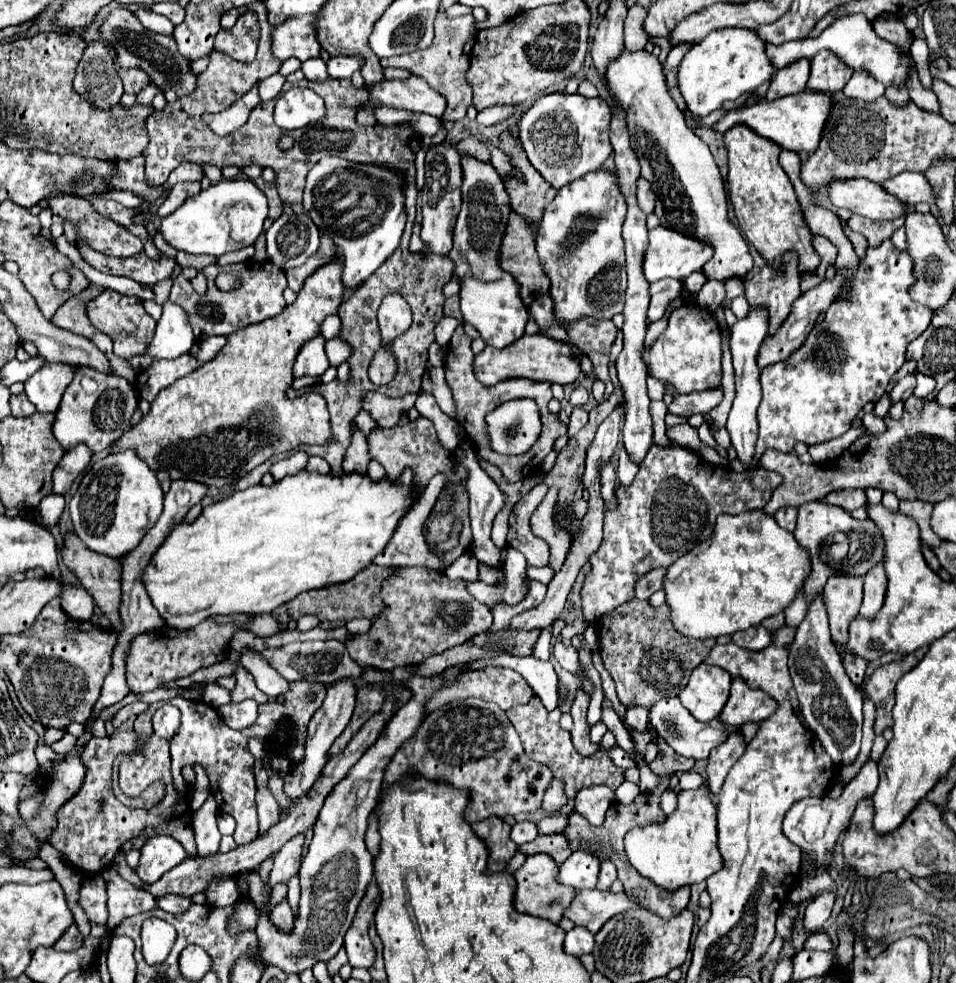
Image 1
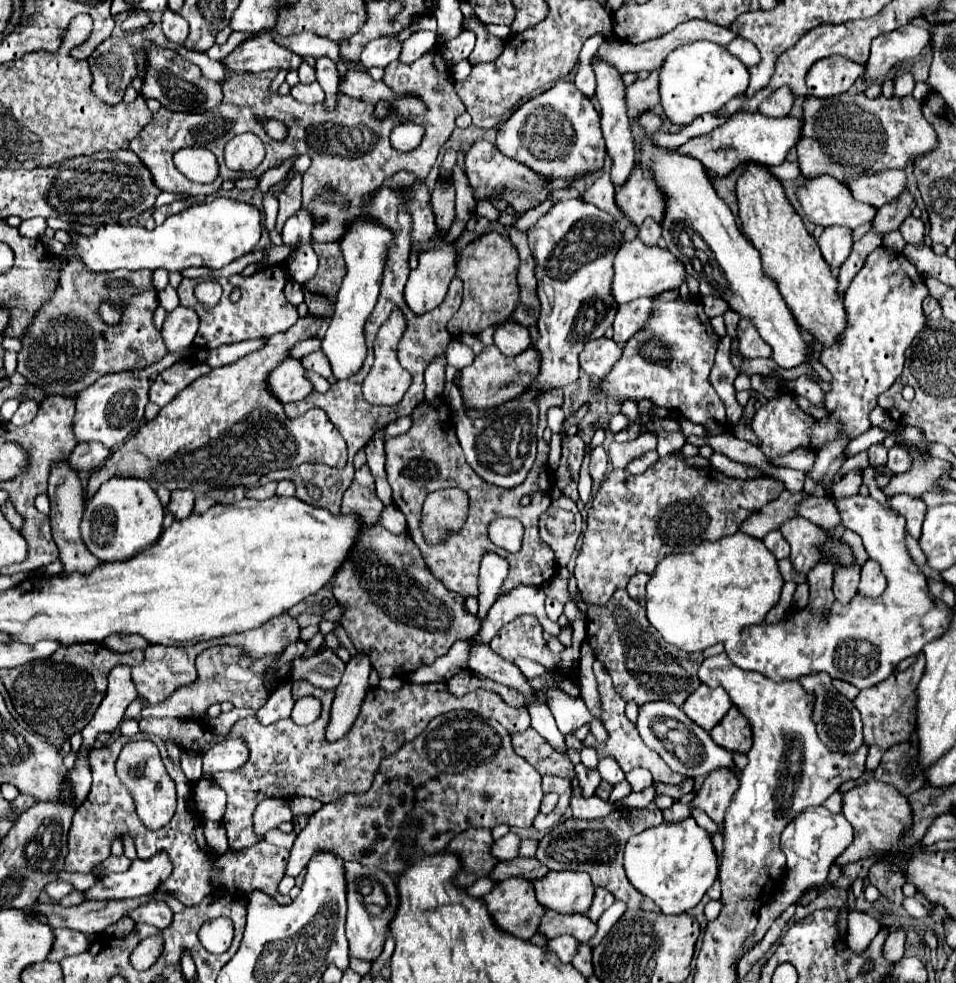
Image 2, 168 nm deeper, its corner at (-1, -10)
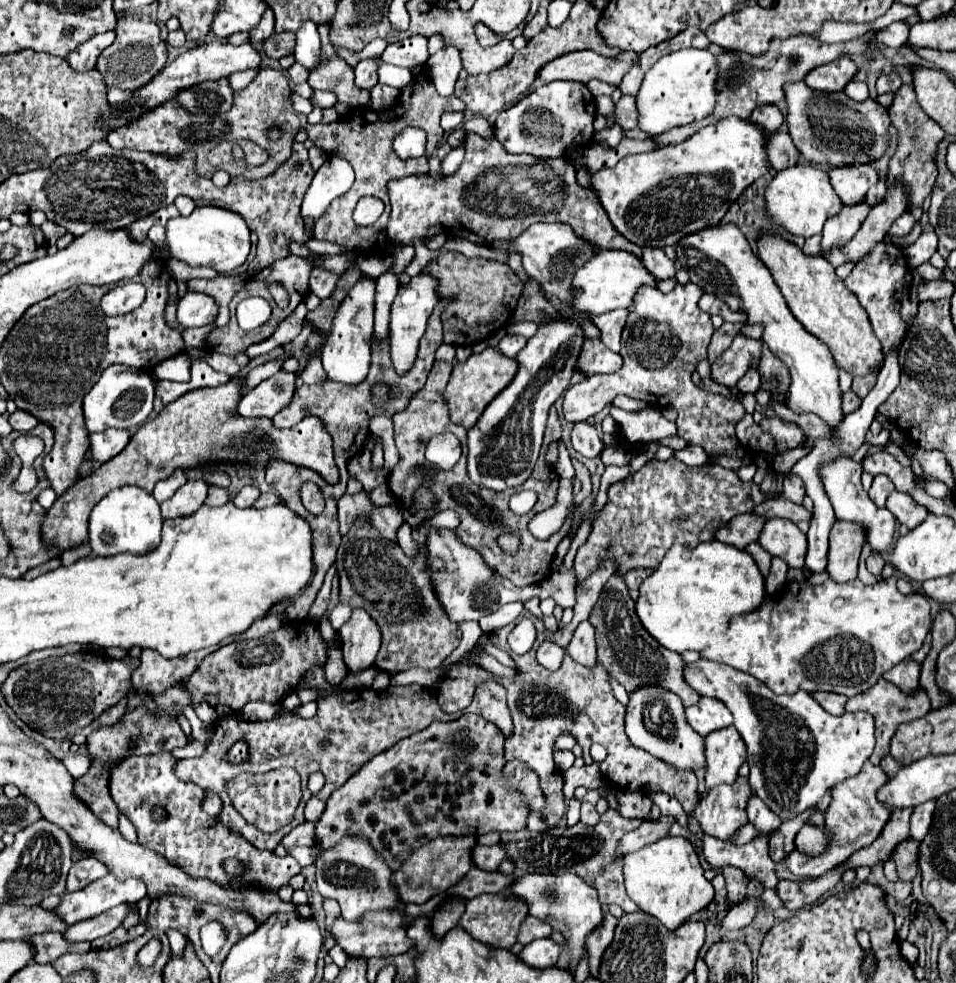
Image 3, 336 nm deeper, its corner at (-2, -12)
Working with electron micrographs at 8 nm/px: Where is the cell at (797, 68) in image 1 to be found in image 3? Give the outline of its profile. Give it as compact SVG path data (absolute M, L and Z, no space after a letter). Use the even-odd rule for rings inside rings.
M760 105L758 109L754 109L754 113L750 115L750 121L756 123L760 129L764 129L764 133L772 135L780 129L780 125L784 123L784 115L776 105Z

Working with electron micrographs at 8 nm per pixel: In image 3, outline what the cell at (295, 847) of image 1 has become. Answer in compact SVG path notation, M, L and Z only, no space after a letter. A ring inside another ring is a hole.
M462 715L460 719L456 721L450 721L450 723L432 723L428 729L420 731L420 733L414 733L402 741L398 741L392 749L372 757L356 775L352 775L340 789L336 789L330 799L328 799L328 805L326 805L326 811L324 815L320 817L320 821L316 823L316 845L312 847L312 853L316 857L316 851L318 849L328 849L332 845L336 845L342 837L346 835L366 835L372 843L372 847L386 859L388 867L392 871L396 871L404 861L406 857L416 851L418 847L422 847L422 843L428 843L436 837L460 837L460 835L472 835L472 837L478 837L478 835L484 835L484 833L490 833L490 831L498 831L498 833L504 833L504 831L520 831L526 827L526 817L528 817L528 807L522 803L522 793L518 793L516 789L508 789L506 787L506 781L502 779L502 767L504 767L504 735L498 731L496 725L484 721L480 715Z

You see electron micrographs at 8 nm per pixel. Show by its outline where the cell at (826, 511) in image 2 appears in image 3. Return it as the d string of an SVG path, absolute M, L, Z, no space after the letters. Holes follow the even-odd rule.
M782 495L764 501L762 505L758 505L758 509L752 509L752 511L754 511L758 517L764 517L764 519L782 517L782 519L788 519L788 521L792 521L792 523L800 523L800 521L806 521L806 519L812 517L802 505L796 505L796 503L788 501L788 499L782 497Z

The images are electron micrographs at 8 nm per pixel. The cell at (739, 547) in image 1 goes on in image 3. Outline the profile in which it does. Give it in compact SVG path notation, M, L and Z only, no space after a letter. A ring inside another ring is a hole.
M708 541L700 543L696 549L686 549L682 545L672 545L658 569L650 577L646 577L638 589L636 599L636 613L642 621L644 629L666 649L682 653L686 649L690 651L702 651L712 641L722 637L728 629L728 621L732 615L744 615L754 611L762 599L764 599L764 577L754 565L754 559L732 545L720 543L720 541Z

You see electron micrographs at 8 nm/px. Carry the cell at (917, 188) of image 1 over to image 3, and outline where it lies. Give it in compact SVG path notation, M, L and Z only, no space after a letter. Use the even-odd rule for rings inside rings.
M844 165L828 169L830 185L844 205L856 205L866 197L870 185L878 181L878 171L870 165Z

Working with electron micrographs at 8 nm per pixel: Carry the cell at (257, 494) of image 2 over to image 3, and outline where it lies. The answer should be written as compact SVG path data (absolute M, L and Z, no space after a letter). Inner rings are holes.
M244 487L244 489L232 499L232 503L234 503L236 507L244 509L244 507L252 507L252 503L254 503L258 497L260 497L260 491L258 491L256 487Z

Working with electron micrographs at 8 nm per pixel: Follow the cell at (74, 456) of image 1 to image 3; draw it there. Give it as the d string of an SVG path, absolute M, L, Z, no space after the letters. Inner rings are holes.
M106 429L102 433L90 435L90 451L92 459L98 463L106 463L116 457L130 441L130 433L126 429Z

